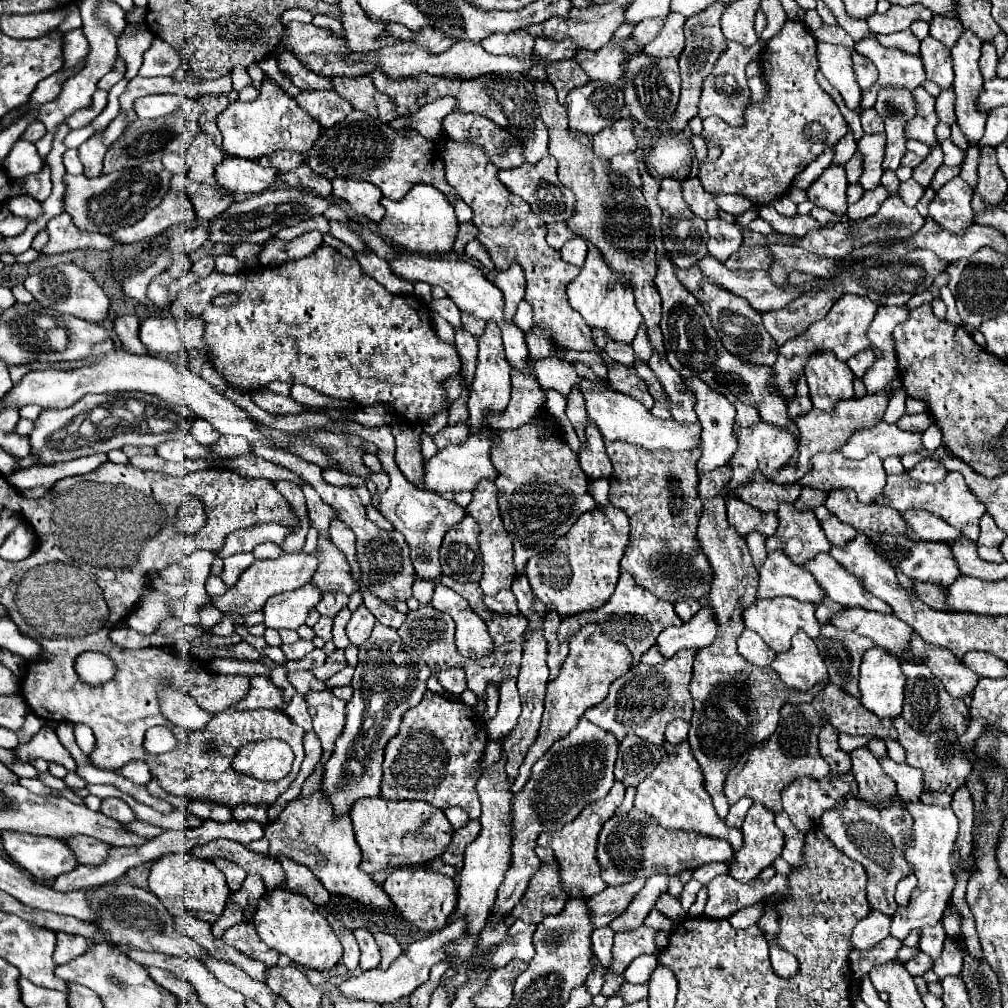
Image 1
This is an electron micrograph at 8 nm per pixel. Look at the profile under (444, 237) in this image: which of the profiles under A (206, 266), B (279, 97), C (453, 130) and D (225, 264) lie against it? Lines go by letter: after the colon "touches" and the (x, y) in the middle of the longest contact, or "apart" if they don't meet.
A: apart
B: apart
C: apart
D: apart

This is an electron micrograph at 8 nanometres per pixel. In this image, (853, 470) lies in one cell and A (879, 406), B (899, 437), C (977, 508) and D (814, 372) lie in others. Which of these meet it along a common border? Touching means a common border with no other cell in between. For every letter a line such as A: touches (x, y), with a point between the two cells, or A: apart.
A: touches (812, 456)
B: touches (860, 458)
C: touches (883, 489)
D: apart

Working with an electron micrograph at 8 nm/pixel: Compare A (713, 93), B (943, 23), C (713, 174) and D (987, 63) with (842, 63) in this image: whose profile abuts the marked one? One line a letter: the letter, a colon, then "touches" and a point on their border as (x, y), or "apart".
A: apart
B: apart
C: touches (816, 57)
D: apart

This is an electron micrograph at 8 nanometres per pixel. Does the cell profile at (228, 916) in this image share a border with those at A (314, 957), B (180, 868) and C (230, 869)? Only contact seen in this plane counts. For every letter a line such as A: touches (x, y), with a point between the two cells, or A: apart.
A: touches (257, 904)
B: touches (224, 908)
C: touches (240, 884)

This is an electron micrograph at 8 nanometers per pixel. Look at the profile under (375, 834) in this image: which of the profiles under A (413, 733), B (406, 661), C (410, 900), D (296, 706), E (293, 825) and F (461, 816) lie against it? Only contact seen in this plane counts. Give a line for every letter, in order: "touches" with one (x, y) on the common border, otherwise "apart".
A: touches (412, 799)
B: touches (361, 799)
C: touches (406, 866)
D: apart
E: touches (357, 846)
F: touches (448, 820)

